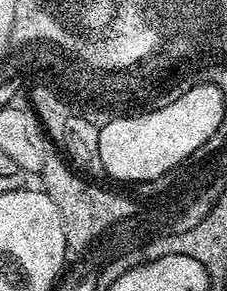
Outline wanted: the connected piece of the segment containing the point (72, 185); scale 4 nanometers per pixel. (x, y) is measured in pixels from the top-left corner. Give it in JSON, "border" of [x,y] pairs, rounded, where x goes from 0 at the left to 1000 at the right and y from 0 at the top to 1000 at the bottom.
{"border":[[[211,471],[207,515],[225,515],[225,543],[207,543],[207,570],[189,570],[189,584],[163,601],[172,625],[185,625],[176,636],[194,663],[251,701],[251,722],[269,729],[300,869],[366,866],[414,828],[427,832],[454,818],[445,790],[471,770],[507,763],[533,742],[577,735],[586,708],[533,680],[480,674],[476,643],[436,636],[339,595]]]}

